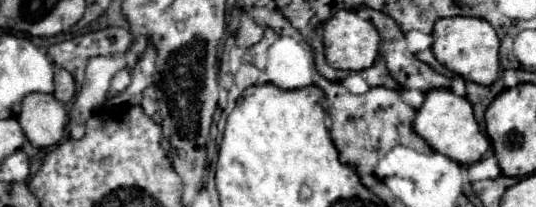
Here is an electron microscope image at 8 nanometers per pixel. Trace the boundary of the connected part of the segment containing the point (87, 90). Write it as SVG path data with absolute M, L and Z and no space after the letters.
M125 55L95 57L87 63L83 87L73 101L73 111L69 111L69 135L73 139L81 139L85 135L85 121L105 103L113 75L125 65Z

